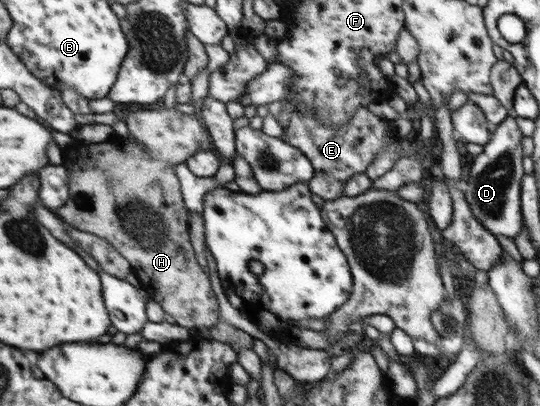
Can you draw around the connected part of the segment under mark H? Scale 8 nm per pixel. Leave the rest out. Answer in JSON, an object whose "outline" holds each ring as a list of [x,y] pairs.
{"outline":[[[175,107],[143,108],[129,113],[124,124],[127,136],[113,134],[104,143],[86,143],[76,139],[57,153],[58,160],[68,168],[71,178],[71,195],[58,209],[59,218],[76,230],[111,242],[114,250],[129,262],[140,282],[140,289],[171,315],[178,326],[194,332],[198,328],[214,327],[216,322],[220,322],[220,302],[216,301],[216,290],[212,290],[208,270],[204,270],[204,266],[200,266],[200,258],[196,258],[196,246],[192,246],[192,210],[184,206],[180,182],[173,171],[174,166],[184,163],[196,152],[212,151],[211,135],[194,115],[180,112]]]}

